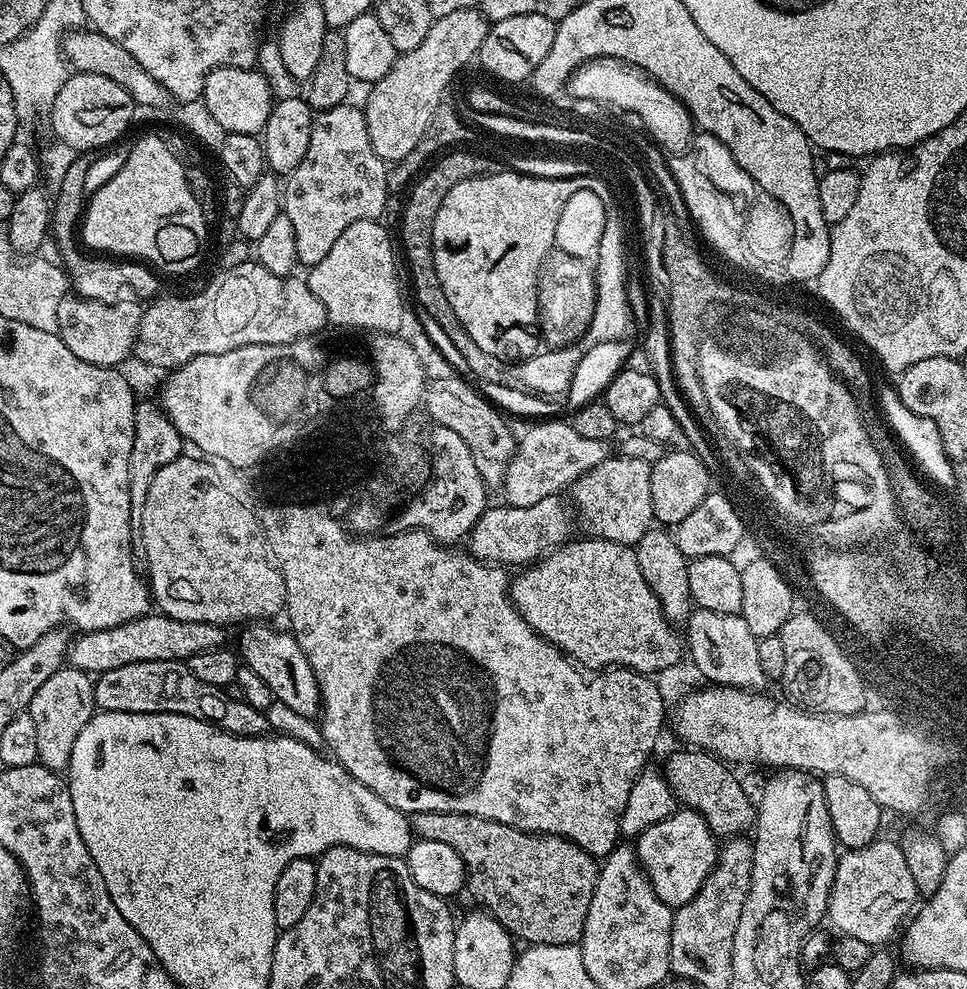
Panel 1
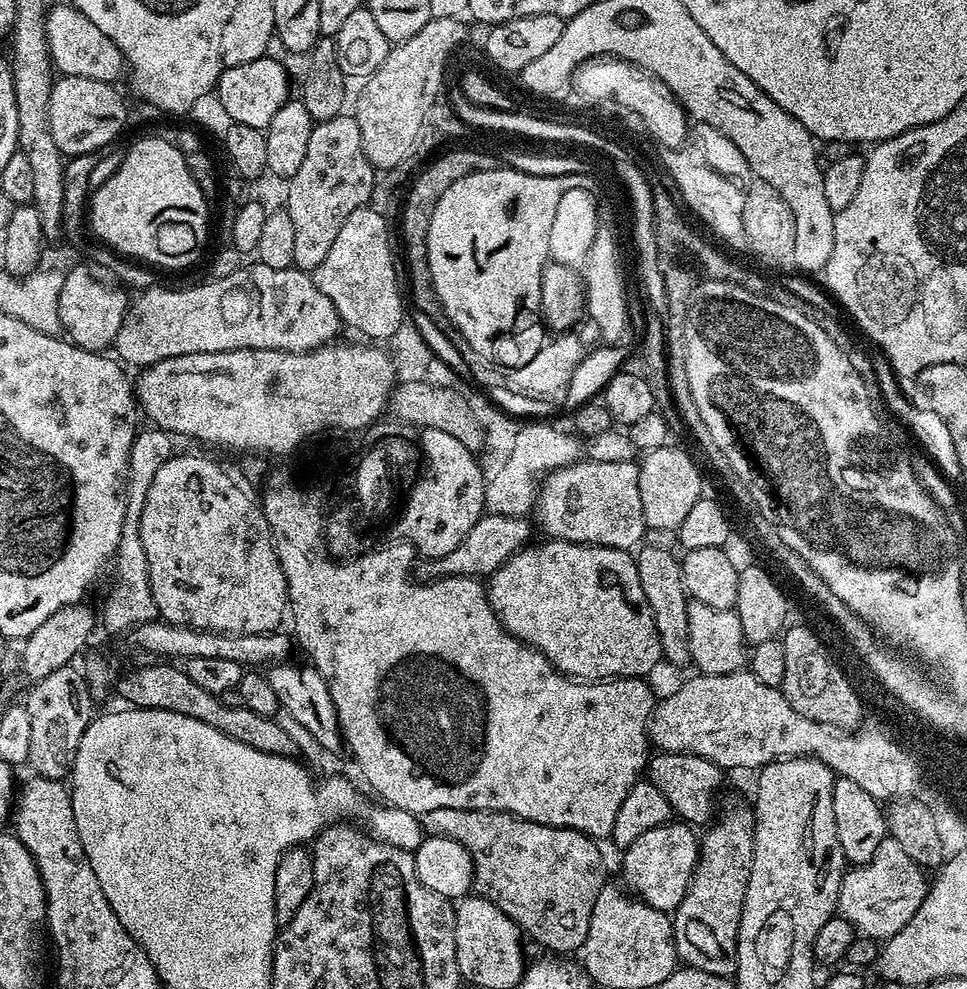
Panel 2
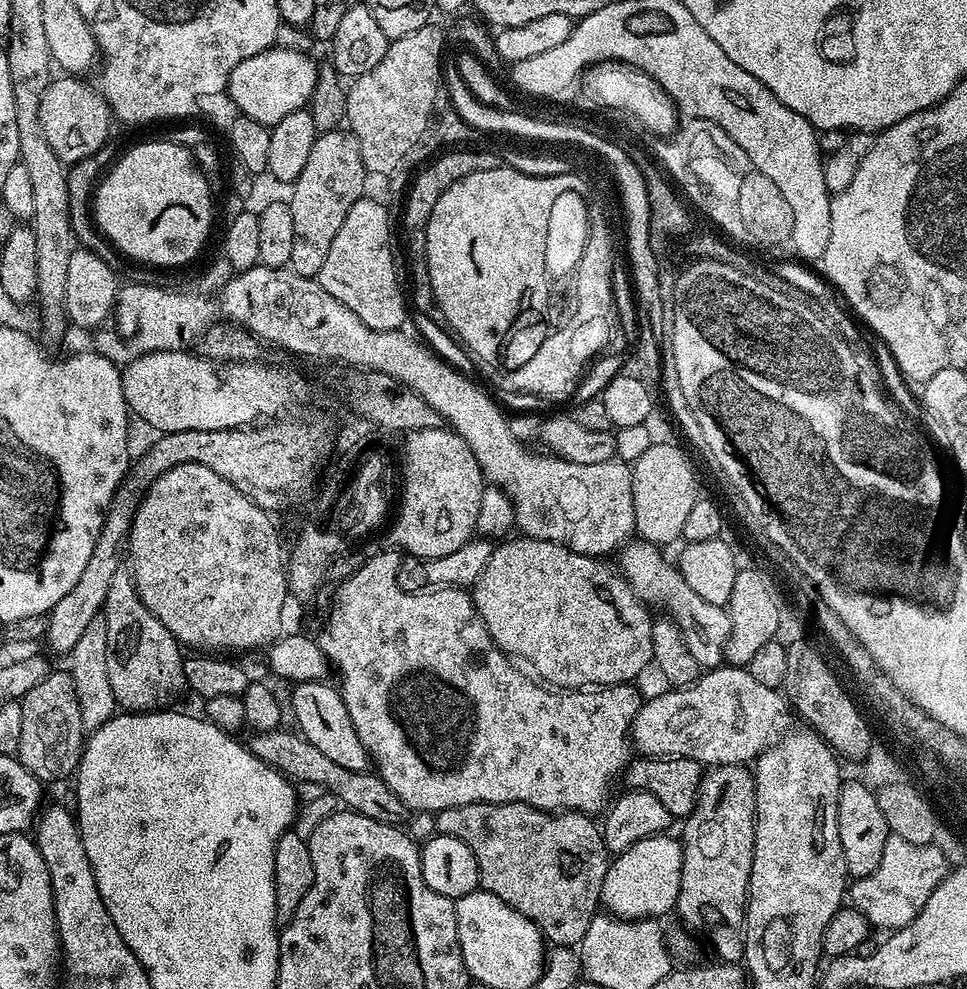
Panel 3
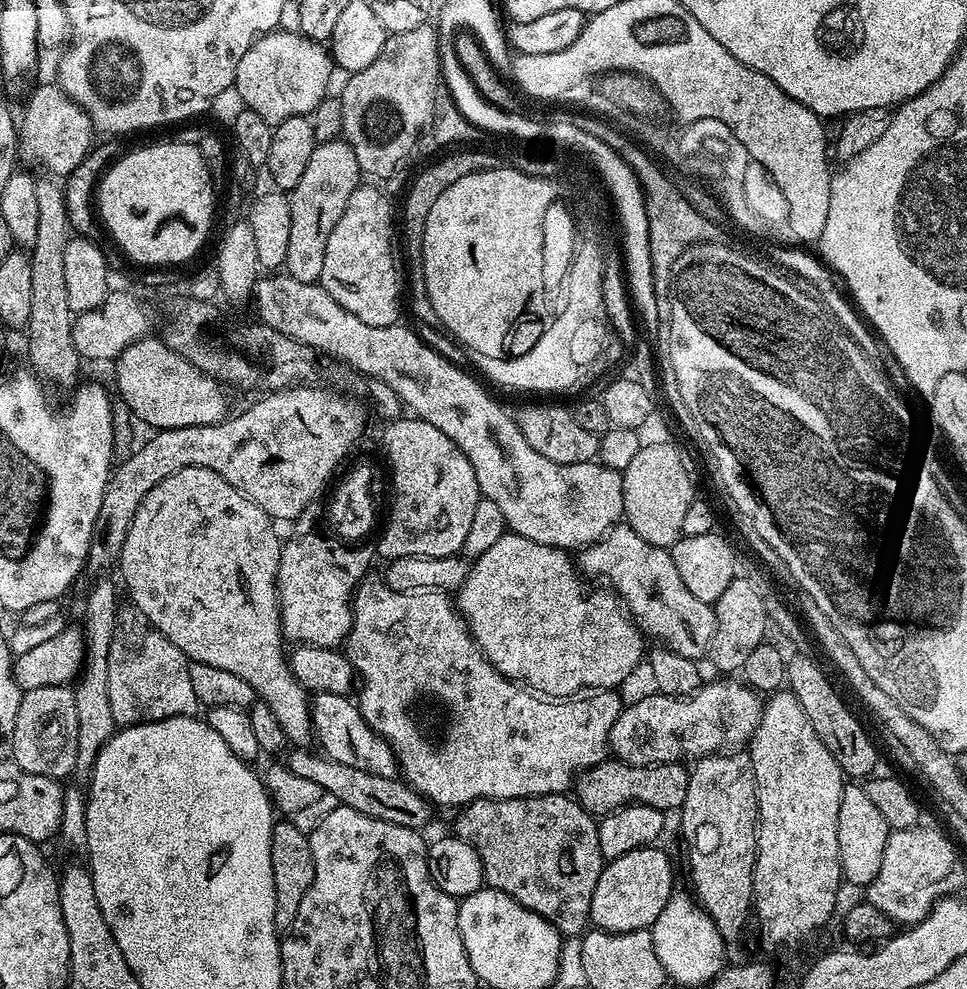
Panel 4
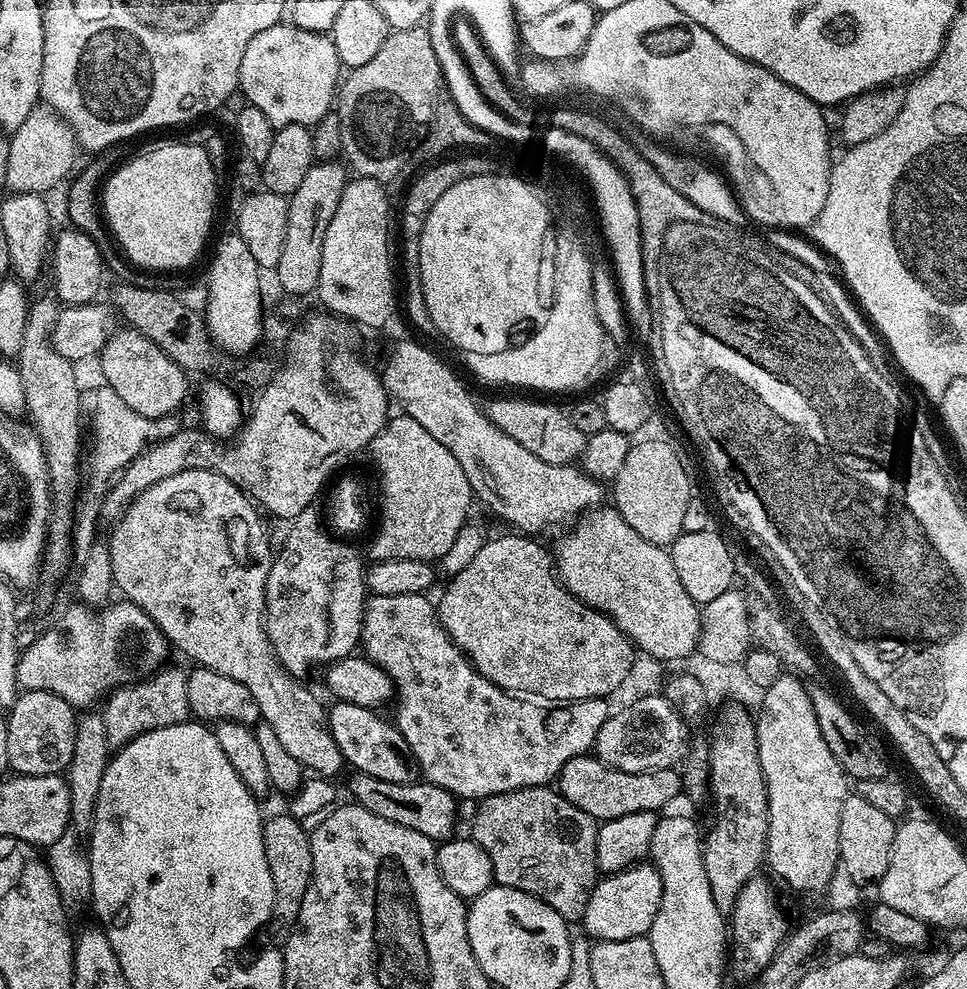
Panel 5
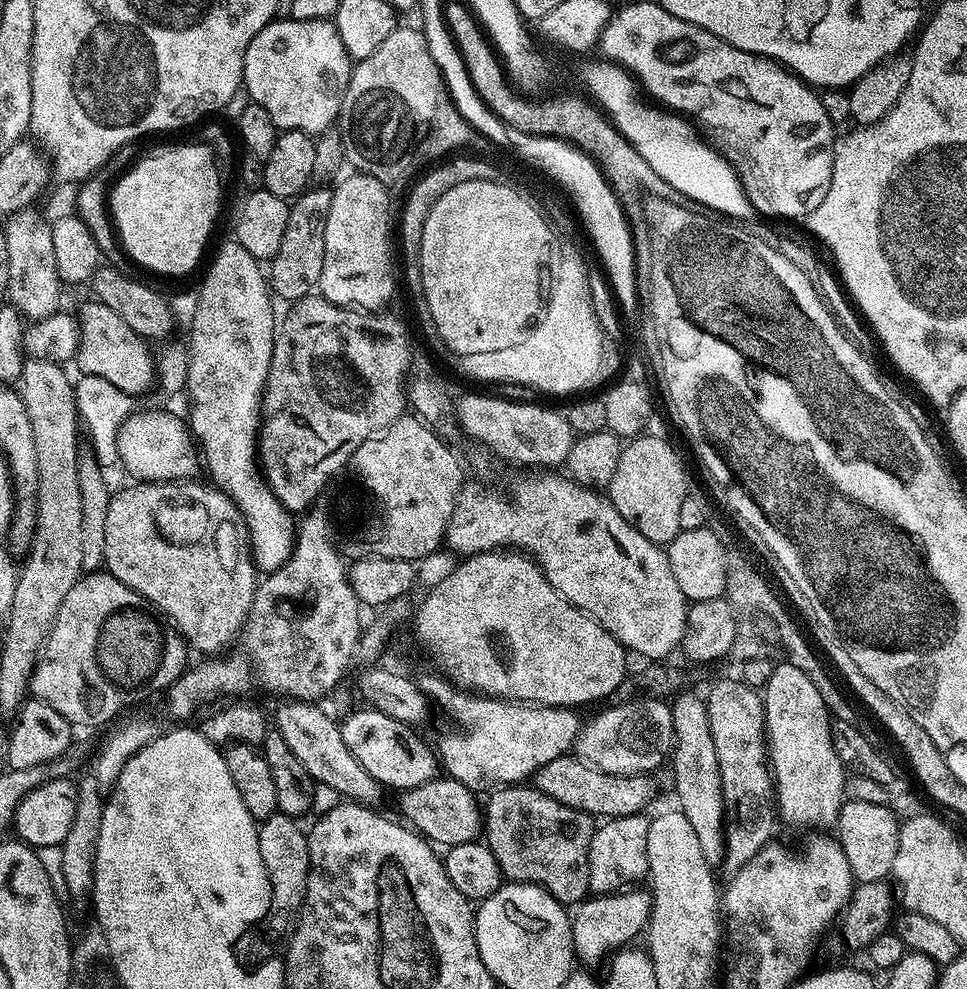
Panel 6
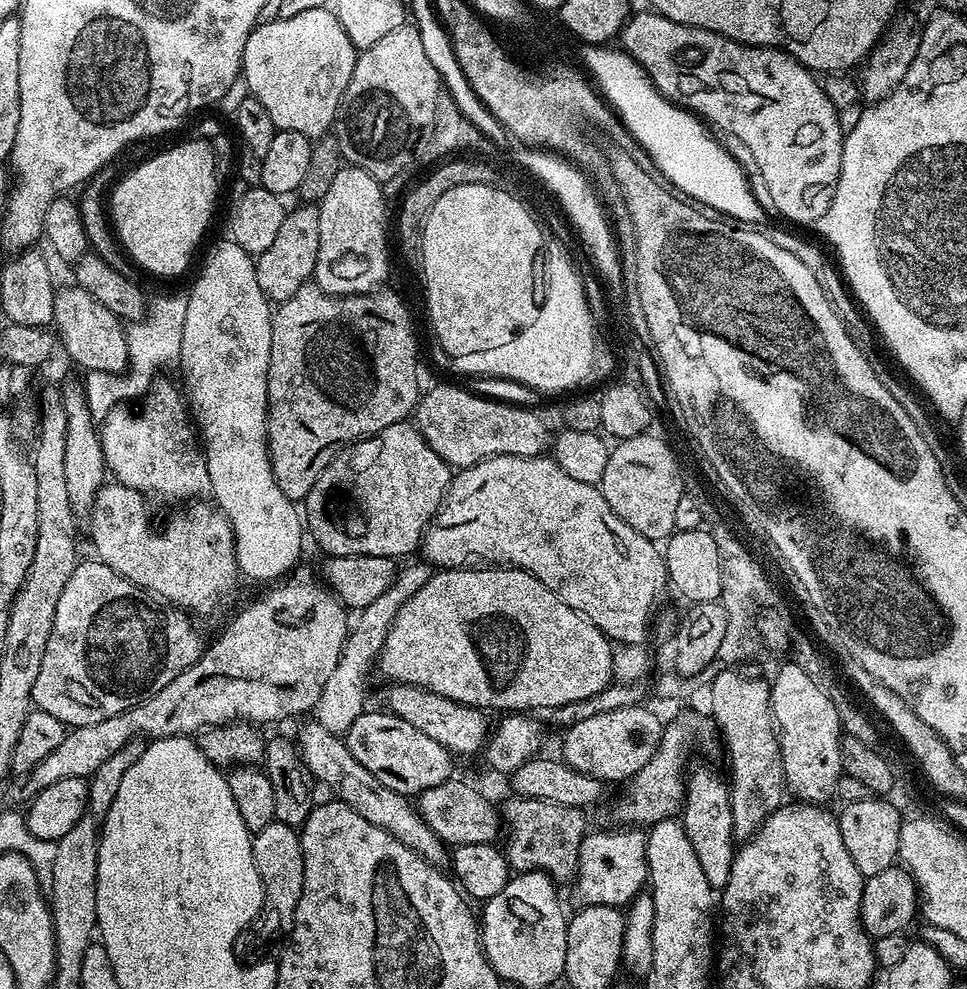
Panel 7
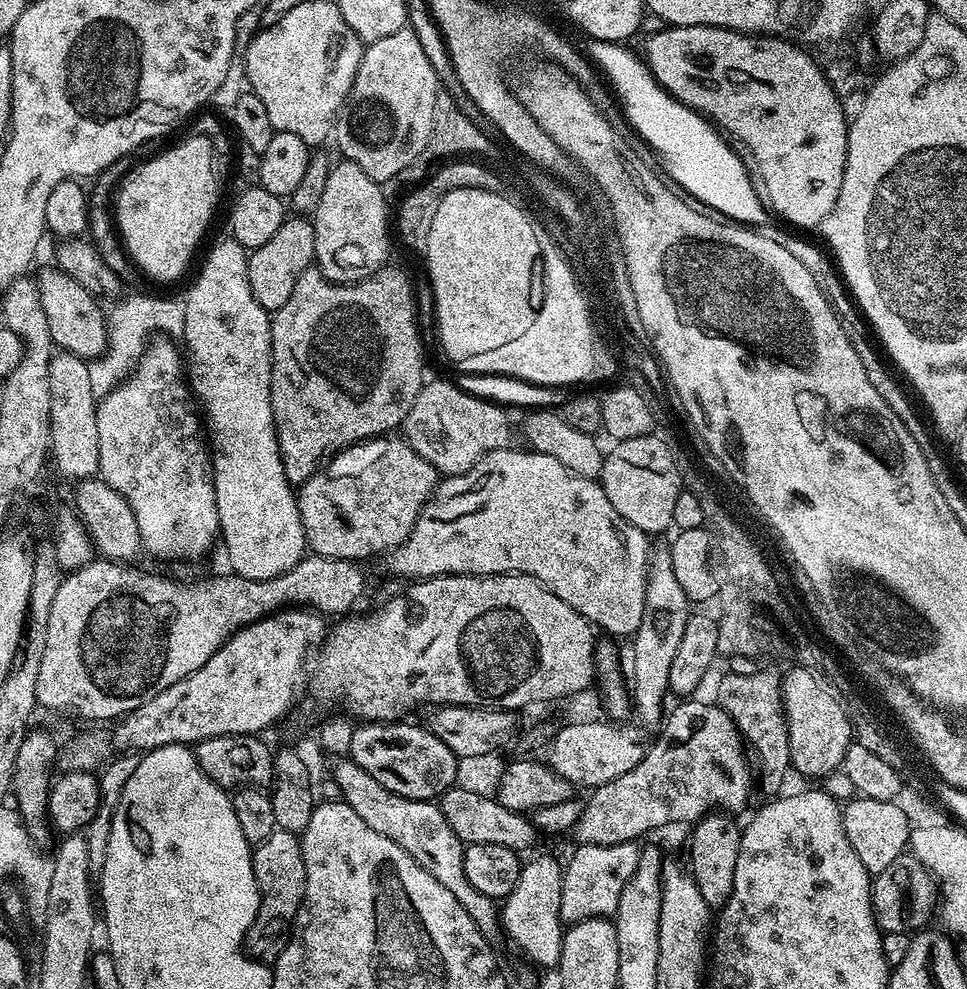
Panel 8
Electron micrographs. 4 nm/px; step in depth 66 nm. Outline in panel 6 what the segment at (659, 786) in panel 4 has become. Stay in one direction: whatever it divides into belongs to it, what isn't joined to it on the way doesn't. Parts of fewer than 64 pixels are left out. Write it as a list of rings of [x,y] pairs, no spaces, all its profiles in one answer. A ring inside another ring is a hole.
[[[565,754],[554,758],[554,762],[546,762],[546,766],[537,770],[534,786],[542,794],[554,798],[554,802],[562,802],[562,806],[582,810],[593,818],[611,818],[641,815],[645,811],[644,807],[656,796],[656,784],[652,779],[653,777],[648,774],[643,776],[606,774],[576,759],[575,755]]]

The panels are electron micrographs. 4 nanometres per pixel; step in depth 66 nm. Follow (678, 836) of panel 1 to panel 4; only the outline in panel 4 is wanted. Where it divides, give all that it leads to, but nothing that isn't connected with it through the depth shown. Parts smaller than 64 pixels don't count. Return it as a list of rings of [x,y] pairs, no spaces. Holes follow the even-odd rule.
[[[660,846],[630,850],[605,863],[590,902],[591,923],[602,932],[642,932],[651,929],[658,914],[670,902],[677,887],[675,884],[672,860]]]

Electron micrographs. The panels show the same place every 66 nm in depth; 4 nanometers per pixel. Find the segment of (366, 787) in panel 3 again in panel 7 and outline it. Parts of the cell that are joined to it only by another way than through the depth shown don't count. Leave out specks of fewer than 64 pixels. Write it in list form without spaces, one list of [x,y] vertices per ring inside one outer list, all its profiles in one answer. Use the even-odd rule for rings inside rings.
[[[459,778],[442,782],[440,786],[430,786],[430,790],[420,793],[414,807],[426,826],[430,826],[430,830],[434,830],[434,834],[448,846],[490,844],[502,832],[502,816],[497,805],[495,808],[474,785]]]

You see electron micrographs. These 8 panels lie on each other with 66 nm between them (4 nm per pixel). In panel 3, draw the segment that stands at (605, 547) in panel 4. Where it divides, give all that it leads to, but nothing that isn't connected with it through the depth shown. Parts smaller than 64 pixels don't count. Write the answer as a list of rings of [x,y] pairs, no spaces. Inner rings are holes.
[[[633,539],[619,549],[619,570],[628,579],[628,585],[632,587],[634,594],[638,594],[638,598],[645,606],[652,610],[661,608],[664,611],[661,613],[667,614],[676,621],[676,625],[684,632],[686,646],[690,646],[690,654],[694,654],[694,658],[698,658],[701,669],[711,670],[721,667],[725,663],[724,647],[730,638],[730,618],[727,607],[719,608],[714,606],[714,602],[706,602],[698,594],[694,594],[694,590],[690,590],[690,586],[686,586],[686,578],[682,578],[679,567],[673,561],[671,564],[660,552],[663,551],[657,545],[648,543],[647,540]]]

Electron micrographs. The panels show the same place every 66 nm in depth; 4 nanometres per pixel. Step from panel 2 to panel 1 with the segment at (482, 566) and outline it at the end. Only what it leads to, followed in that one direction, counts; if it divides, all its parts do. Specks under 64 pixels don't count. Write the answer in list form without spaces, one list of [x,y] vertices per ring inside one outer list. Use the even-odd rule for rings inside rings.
[[[554,495],[542,498],[542,502],[534,502],[534,506],[508,504],[504,508],[485,507],[484,513],[466,537],[467,551],[483,564],[527,566],[537,563],[540,557],[555,552],[561,544],[573,539],[574,512],[560,499],[559,495]]]

